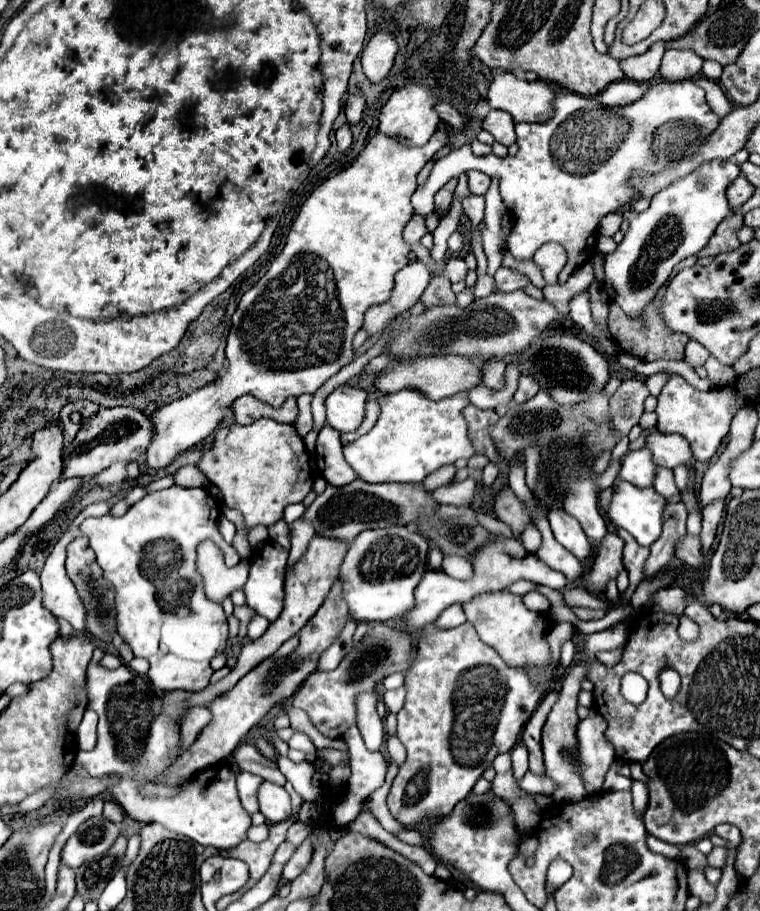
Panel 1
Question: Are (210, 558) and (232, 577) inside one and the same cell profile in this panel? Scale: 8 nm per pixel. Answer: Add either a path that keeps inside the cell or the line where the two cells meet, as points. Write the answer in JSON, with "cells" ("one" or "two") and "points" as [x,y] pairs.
{"cells":"one","points":[[220,571]]}

